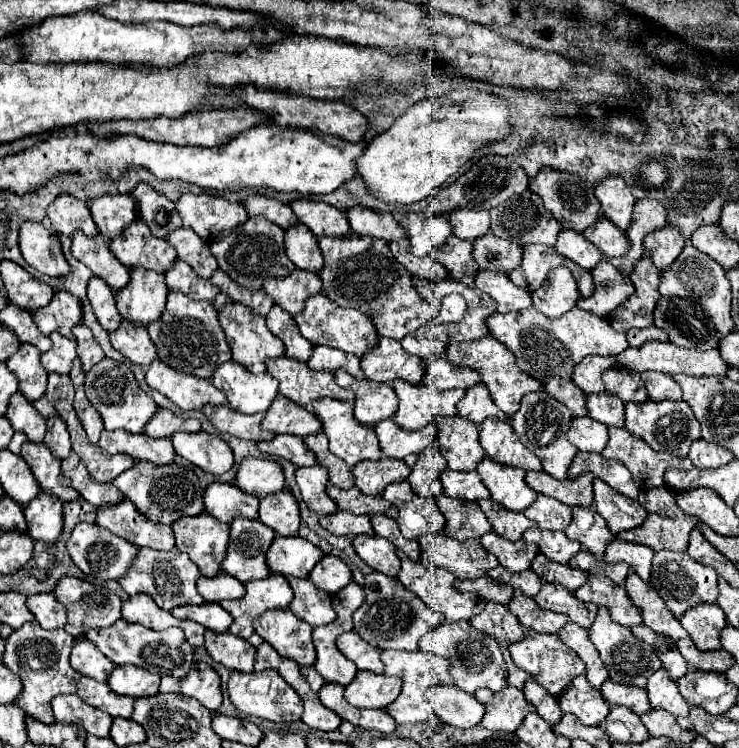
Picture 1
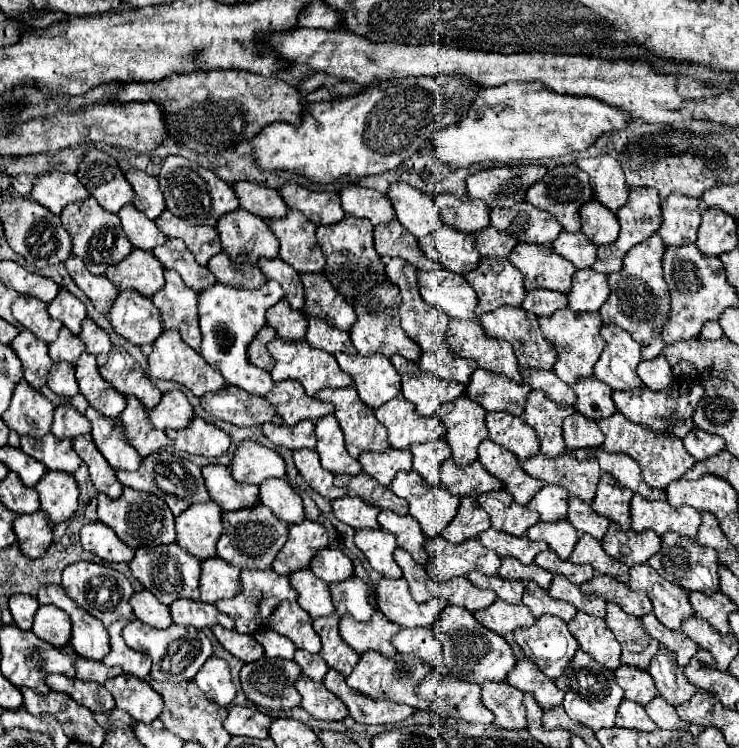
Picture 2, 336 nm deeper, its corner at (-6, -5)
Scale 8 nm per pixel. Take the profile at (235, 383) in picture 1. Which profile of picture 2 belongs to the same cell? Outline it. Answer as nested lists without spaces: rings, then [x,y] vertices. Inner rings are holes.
[[[216,282],[212,288],[200,292],[198,312],[200,312],[200,330],[202,330],[202,356],[206,362],[220,370],[224,380],[232,386],[246,390],[252,396],[264,398],[272,390],[270,372],[264,372],[248,362],[246,348],[252,338],[266,326],[266,310],[278,304],[284,298],[284,290],[278,282],[266,282],[260,290],[238,290],[226,284]]]

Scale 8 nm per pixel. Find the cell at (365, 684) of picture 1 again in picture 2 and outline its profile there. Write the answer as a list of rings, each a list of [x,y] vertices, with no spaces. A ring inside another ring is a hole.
[[[370,650],[360,656],[360,662],[352,670],[352,674],[346,678],[346,682],[350,688],[354,688],[374,700],[394,700],[394,702],[408,704],[414,710],[424,710],[424,708],[428,708],[428,704],[418,698],[416,690],[418,690],[420,682],[426,678],[426,674],[430,674],[430,668],[416,656],[396,654],[394,658],[384,658],[382,654]]]

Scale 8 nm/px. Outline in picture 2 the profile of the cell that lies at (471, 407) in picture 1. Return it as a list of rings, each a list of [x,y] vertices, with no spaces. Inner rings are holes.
[[[476,370],[466,388],[466,396],[478,402],[486,412],[508,412],[522,416],[526,396],[532,388],[528,384],[516,384],[502,374]]]

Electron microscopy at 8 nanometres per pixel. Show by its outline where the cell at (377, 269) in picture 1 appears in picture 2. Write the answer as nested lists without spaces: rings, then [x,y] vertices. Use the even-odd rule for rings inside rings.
[[[346,216],[338,224],[318,226],[316,238],[326,256],[324,274],[330,280],[330,284],[336,288],[336,292],[342,294],[346,300],[354,300],[360,294],[366,294],[368,290],[372,290],[376,282],[388,282],[384,262],[380,254],[374,250],[374,240],[372,240],[374,226],[366,218]]]

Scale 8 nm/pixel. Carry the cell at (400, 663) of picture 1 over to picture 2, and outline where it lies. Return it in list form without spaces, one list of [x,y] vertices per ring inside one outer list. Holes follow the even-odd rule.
[[[412,628],[412,630],[400,630],[394,636],[394,648],[400,654],[414,654],[422,662],[426,662],[432,670],[444,674],[446,666],[442,660],[442,646],[434,638],[430,628]]]

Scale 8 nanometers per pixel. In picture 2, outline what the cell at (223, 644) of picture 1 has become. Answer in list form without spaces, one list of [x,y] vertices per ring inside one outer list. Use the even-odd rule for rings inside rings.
[[[222,626],[212,628],[216,640],[238,660],[242,662],[256,662],[264,656],[264,648],[250,636],[250,634],[238,634],[234,630],[226,630]]]

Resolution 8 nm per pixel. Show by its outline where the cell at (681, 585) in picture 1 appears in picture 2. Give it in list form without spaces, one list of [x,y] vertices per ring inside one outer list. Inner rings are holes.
[[[664,534],[662,536],[662,548],[656,556],[648,560],[648,564],[668,582],[676,582],[680,588],[688,592],[704,592],[714,594],[718,590],[718,562],[716,552],[712,548],[700,546],[692,538],[684,538],[678,534]]]

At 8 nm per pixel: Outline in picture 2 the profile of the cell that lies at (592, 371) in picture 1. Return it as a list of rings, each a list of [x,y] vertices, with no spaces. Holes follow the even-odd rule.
[[[562,308],[562,310],[556,310],[552,316],[540,318],[540,328],[542,328],[544,336],[558,348],[558,360],[552,370],[568,386],[572,386],[580,378],[592,376],[594,364],[598,362],[598,358],[604,350],[604,338],[600,338],[600,326],[602,326],[602,318],[598,312],[576,314],[568,308]]]

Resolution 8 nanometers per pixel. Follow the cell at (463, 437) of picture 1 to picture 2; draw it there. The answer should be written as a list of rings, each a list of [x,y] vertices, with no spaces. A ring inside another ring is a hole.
[[[466,396],[442,404],[436,410],[436,416],[446,428],[446,440],[452,448],[452,460],[456,464],[466,466],[476,462],[480,442],[488,438],[484,414],[484,408]]]

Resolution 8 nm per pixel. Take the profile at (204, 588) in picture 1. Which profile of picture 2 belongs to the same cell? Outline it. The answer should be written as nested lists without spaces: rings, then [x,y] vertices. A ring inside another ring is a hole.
[[[208,558],[202,562],[200,596],[206,604],[216,604],[224,598],[234,598],[240,592],[240,570],[222,558]]]

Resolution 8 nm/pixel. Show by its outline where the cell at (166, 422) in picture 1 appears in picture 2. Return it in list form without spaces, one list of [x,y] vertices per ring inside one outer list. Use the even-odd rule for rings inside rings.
[[[172,390],[162,396],[156,410],[148,412],[148,418],[152,426],[158,430],[166,430],[166,428],[182,430],[188,428],[188,424],[194,418],[194,412],[188,398],[180,390]]]

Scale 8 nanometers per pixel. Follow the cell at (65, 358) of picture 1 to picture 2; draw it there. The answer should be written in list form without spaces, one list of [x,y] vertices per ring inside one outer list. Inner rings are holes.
[[[64,326],[60,330],[60,336],[50,344],[50,358],[52,362],[70,362],[76,364],[78,358],[84,354],[84,344],[78,336],[70,334],[70,330]]]

